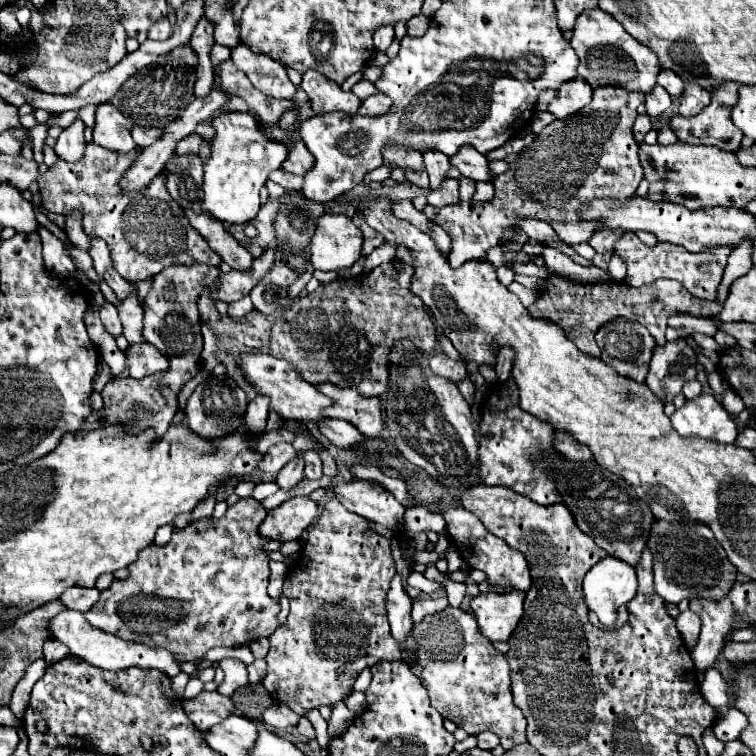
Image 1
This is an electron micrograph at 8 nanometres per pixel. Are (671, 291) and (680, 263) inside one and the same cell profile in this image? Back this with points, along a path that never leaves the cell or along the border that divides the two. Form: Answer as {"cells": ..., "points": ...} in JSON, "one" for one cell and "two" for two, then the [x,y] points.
{"cells":"two","points":[[632,286],[643,287],[652,284],[657,280],[666,278],[681,283],[689,291],[689,294],[692,294],[695,298],[710,301]]}

